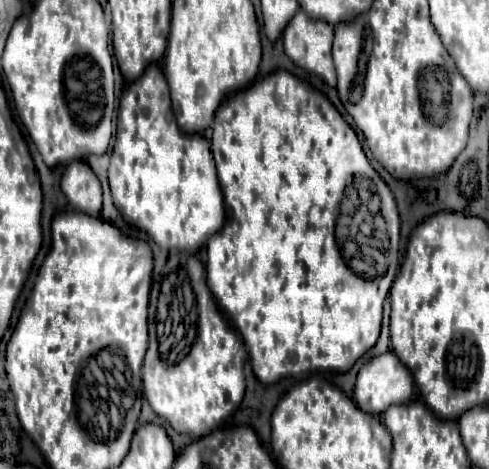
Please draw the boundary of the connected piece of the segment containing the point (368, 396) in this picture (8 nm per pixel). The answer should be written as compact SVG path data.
M391 351L367 361L361 367L361 371L357 375L353 399L363 413L379 415L379 413L387 411L391 405L407 405L411 401L411 397L413 397L413 377L411 377L409 369L405 369L405 365L401 365L401 361L397 361L397 357L393 357Z

